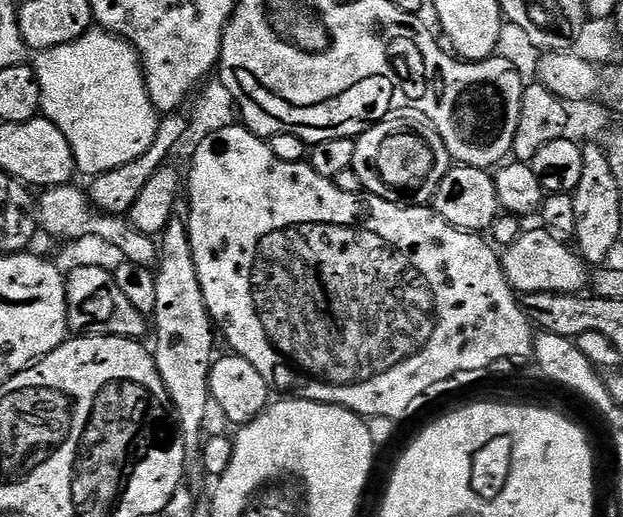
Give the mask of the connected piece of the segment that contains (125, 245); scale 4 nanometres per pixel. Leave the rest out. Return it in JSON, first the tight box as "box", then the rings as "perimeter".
{"box":[38,184,158,266],"perimeter":[[[75,184],[54,185],[45,189],[38,197],[38,225],[52,237],[64,237],[65,242],[82,239],[83,236],[94,235],[114,243],[122,251],[125,261],[135,265],[155,266],[158,261],[158,245],[149,234],[143,233],[137,225],[132,224],[127,216],[114,213],[101,213],[92,204],[83,188],[75,189]]]}

